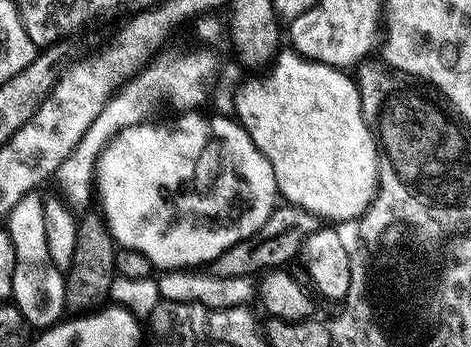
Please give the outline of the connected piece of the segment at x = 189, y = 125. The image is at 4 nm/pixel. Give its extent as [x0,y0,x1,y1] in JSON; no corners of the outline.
[94,113,278,269]

